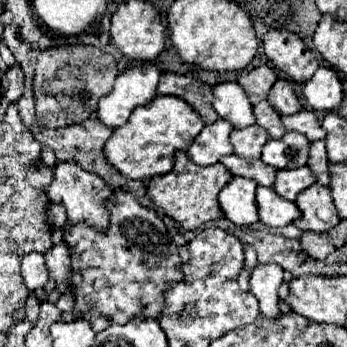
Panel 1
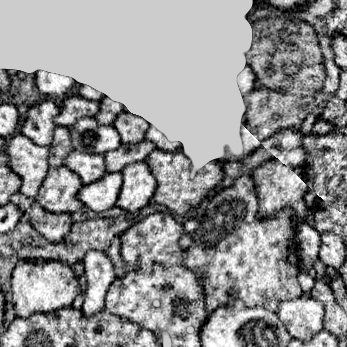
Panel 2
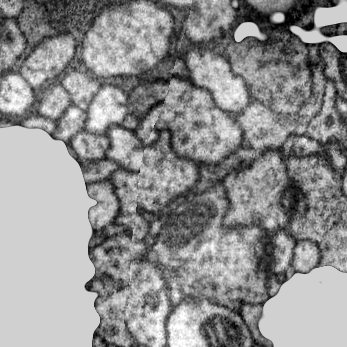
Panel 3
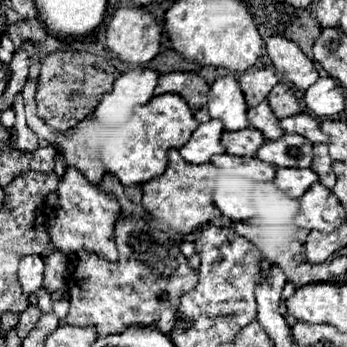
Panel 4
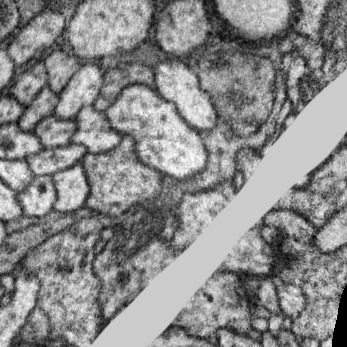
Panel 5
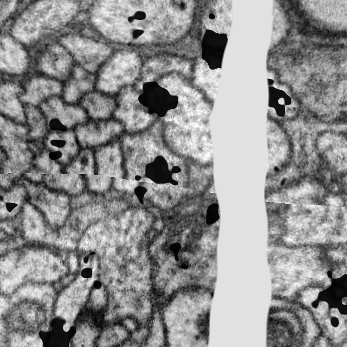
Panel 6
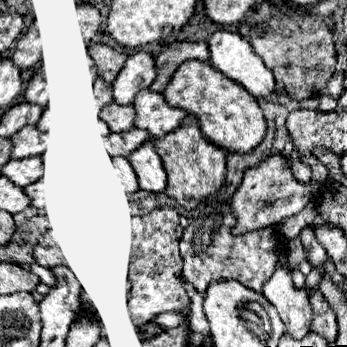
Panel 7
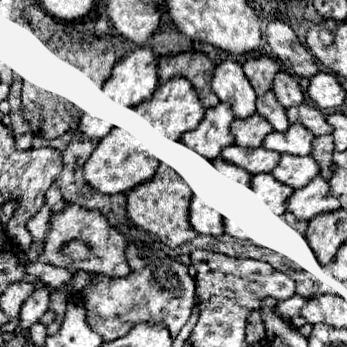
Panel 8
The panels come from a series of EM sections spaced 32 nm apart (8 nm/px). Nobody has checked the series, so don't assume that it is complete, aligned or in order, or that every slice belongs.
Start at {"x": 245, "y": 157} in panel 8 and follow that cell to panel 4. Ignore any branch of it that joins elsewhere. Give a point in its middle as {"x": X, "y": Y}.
{"x": 241, "y": 166}

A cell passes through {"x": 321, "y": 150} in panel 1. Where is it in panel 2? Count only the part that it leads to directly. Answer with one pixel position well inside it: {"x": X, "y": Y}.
{"x": 61, "y": 148}

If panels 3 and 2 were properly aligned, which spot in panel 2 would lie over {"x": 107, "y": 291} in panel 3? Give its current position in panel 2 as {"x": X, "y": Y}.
{"x": 139, "y": 274}

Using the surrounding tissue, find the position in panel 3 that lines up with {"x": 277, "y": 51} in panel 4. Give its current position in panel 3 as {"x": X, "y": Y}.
{"x": 64, "y": 51}

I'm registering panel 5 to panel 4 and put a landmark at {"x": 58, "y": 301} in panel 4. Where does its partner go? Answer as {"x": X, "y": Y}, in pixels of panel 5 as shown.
{"x": 262, "y": 317}

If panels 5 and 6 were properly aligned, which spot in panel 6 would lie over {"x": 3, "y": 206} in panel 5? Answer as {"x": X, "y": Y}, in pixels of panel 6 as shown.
{"x": 67, "y": 180}

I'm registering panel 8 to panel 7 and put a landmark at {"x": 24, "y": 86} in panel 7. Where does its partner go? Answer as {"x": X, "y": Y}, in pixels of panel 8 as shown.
{"x": 305, "y": 91}

